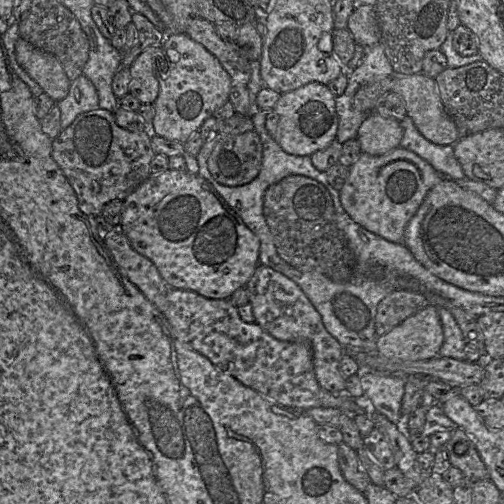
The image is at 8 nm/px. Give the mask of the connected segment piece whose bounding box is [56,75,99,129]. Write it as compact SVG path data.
M80 75L71 81L67 96L56 104L61 110L61 128L65 129L79 114L98 109L99 98L93 83Z

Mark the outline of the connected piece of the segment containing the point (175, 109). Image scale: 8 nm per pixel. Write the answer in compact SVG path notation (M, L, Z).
M170 32L162 44L167 72L160 77L158 97L153 103L152 134L185 143L215 110L229 100L231 78L219 60L186 33Z

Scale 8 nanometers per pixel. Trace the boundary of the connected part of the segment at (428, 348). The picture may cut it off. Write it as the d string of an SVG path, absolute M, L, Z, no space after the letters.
M428 305L377 338L377 352L386 358L422 361L436 358L444 336L437 307Z

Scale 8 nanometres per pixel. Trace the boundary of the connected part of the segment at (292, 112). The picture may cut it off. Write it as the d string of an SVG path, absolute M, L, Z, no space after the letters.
M319 82L281 94L273 107L278 115L275 141L286 153L296 156L310 156L327 147L336 138L338 126L335 98L328 86Z

